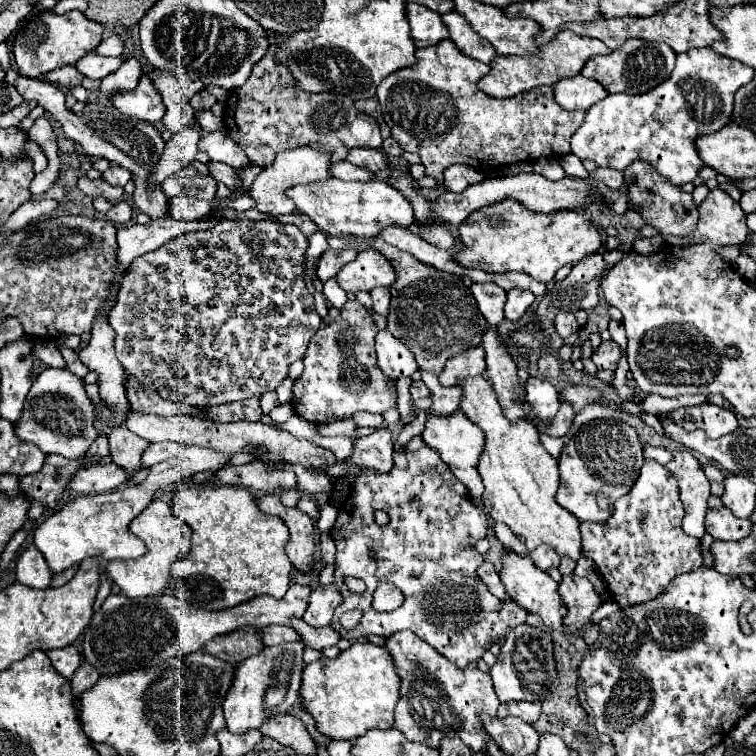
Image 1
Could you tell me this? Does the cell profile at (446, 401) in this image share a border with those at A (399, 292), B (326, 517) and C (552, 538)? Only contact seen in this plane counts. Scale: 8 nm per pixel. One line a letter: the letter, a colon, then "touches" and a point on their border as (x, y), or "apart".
A: touches (429, 372)
B: apart
C: touches (459, 396)

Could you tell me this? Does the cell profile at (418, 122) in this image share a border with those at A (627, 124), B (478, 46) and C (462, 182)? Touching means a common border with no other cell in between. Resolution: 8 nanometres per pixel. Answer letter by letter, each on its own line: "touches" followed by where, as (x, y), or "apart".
A: touches (576, 131)
B: touches (468, 55)
C: touches (461, 164)

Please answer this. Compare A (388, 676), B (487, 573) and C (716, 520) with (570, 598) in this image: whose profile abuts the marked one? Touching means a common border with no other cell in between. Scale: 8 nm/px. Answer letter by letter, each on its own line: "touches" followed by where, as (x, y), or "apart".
A: apart
B: apart
C: apart

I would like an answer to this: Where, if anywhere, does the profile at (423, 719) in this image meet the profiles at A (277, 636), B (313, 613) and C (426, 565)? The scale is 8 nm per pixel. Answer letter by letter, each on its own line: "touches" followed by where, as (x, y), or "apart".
A: apart
B: apart
C: touches (432, 647)

